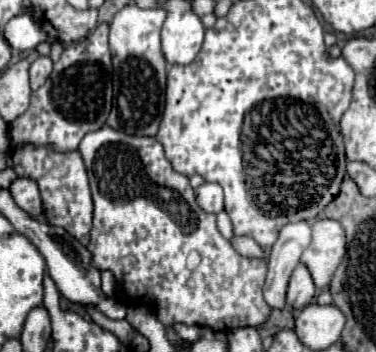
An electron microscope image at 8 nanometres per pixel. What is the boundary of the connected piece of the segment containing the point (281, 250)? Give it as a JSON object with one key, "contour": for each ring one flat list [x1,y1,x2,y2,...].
{"contour":[[307,222,287,224,279,232,279,238,269,254,269,272,267,272,267,282,263,286,265,302,271,308,287,306,285,294,291,272,299,264,301,254,309,246,309,242,311,242,311,226]]}

